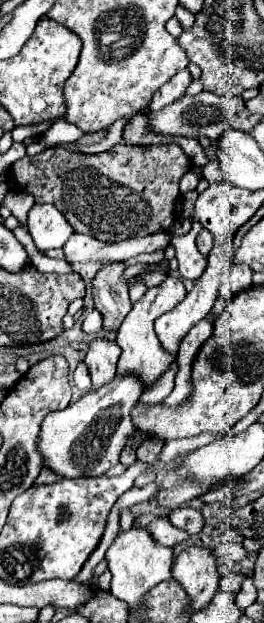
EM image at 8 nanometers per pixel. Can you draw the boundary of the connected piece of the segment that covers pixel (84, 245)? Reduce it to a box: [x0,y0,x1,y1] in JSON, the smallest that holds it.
[62,232,170,264]

